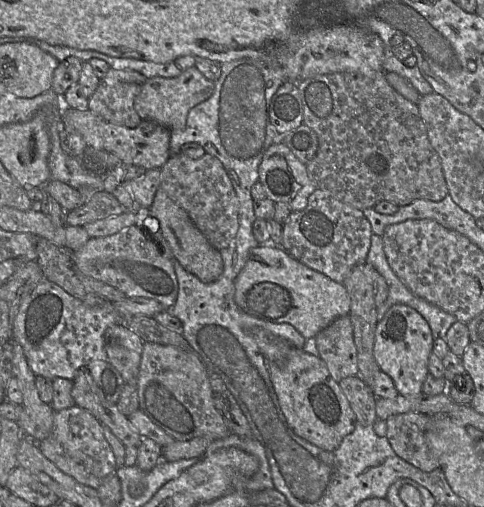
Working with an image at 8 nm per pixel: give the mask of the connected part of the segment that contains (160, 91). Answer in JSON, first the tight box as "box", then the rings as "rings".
{"box":[134,66,215,130],"rings":[[[194,66],[174,78],[147,79],[134,99],[134,109],[141,120],[156,122],[170,130],[183,130],[189,111],[208,100],[215,83],[206,79]]]}

